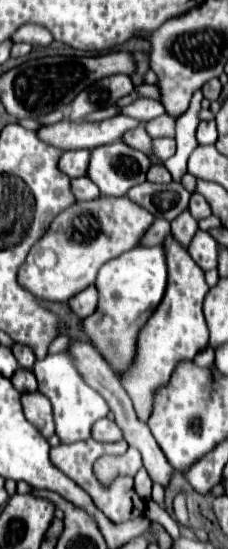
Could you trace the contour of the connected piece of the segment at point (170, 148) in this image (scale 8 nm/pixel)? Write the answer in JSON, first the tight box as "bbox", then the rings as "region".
{"bbox":[154,137,176,159],"region":[[[160,137],[160,139],[154,139],[154,153],[160,157],[160,159],[168,159],[176,153],[176,139],[170,139],[170,137]]]}

